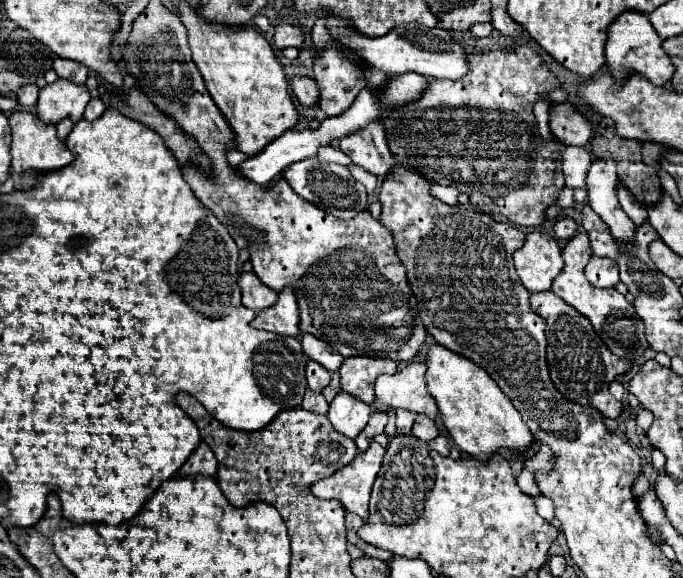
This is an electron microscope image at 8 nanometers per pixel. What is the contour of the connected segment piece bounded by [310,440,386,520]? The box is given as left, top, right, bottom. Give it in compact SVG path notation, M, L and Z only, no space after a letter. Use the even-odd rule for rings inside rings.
M370 442L368 450L366 452L360 452L350 464L346 464L342 470L338 470L336 474L320 480L320 482L314 482L310 486L310 490L318 496L318 498L324 498L324 500L340 500L344 504L344 508L348 512L354 512L358 514L360 518L368 518L368 500L370 500L370 490L372 490L372 484L376 480L376 474L380 470L380 464L382 464L382 456L384 456L386 448L382 448L378 442Z

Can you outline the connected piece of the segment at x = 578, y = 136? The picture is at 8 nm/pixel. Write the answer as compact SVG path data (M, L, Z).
M562 102L550 108L550 132L564 144L584 146L592 136L592 124L570 102Z

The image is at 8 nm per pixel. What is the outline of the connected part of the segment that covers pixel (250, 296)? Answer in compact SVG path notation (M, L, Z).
M250 262L244 264L238 284L242 290L242 304L256 310L256 312L272 306L278 300L278 294L272 288L268 288L266 284L262 284L260 278L254 274Z

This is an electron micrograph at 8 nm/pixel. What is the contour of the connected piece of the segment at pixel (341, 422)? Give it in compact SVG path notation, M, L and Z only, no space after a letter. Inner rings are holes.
M340 392L328 408L328 420L332 422L332 426L346 434L348 438L356 438L360 434L360 430L366 426L370 418L370 406L356 400L354 396L348 396L344 392Z

